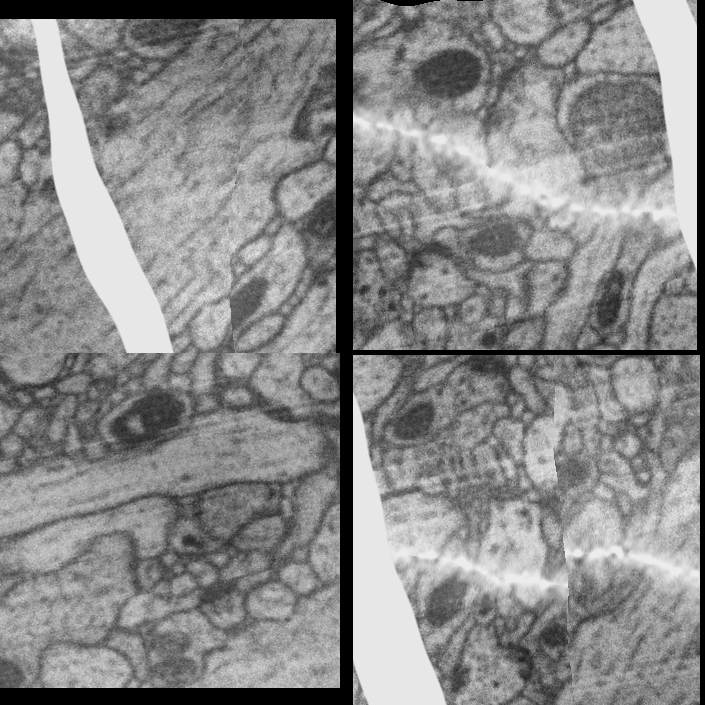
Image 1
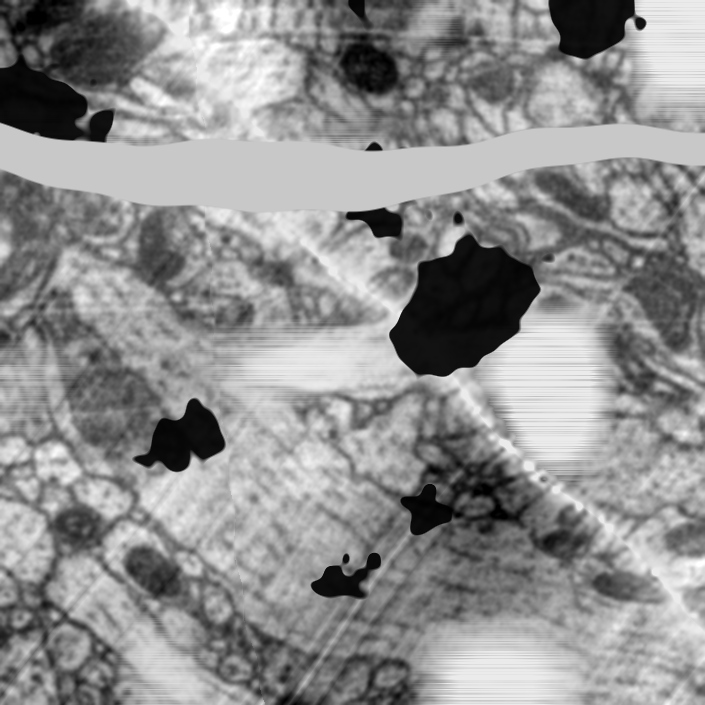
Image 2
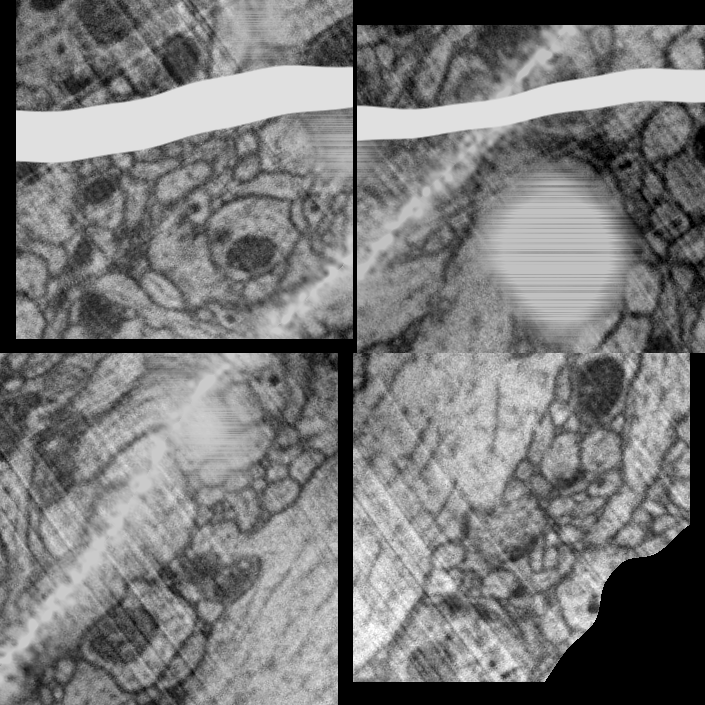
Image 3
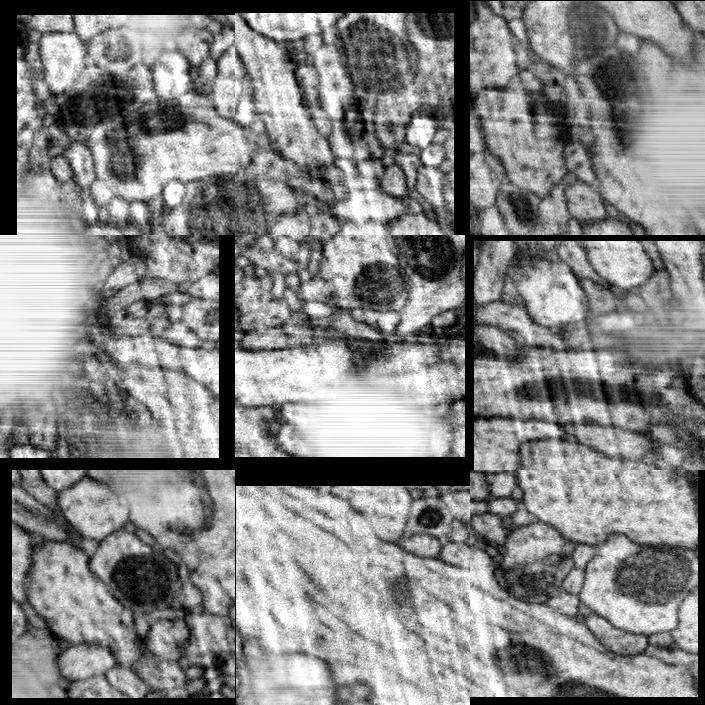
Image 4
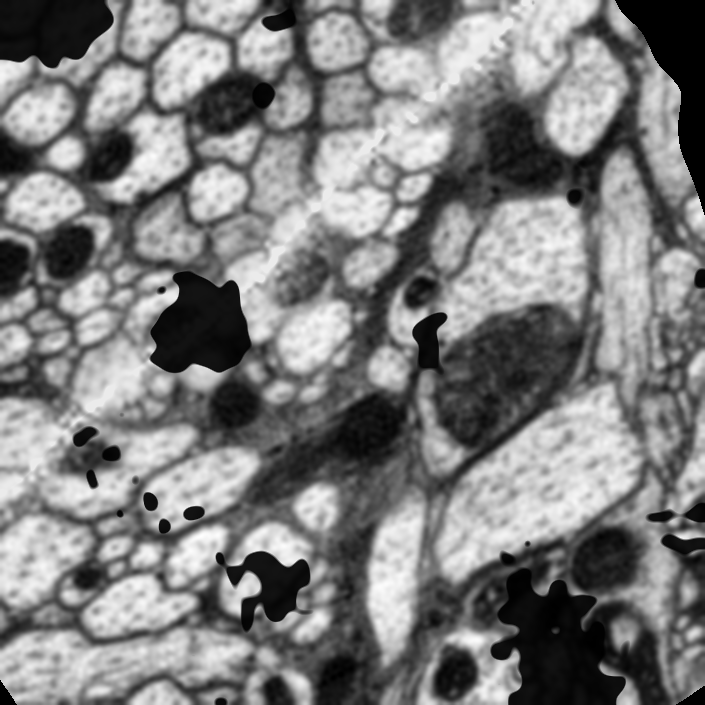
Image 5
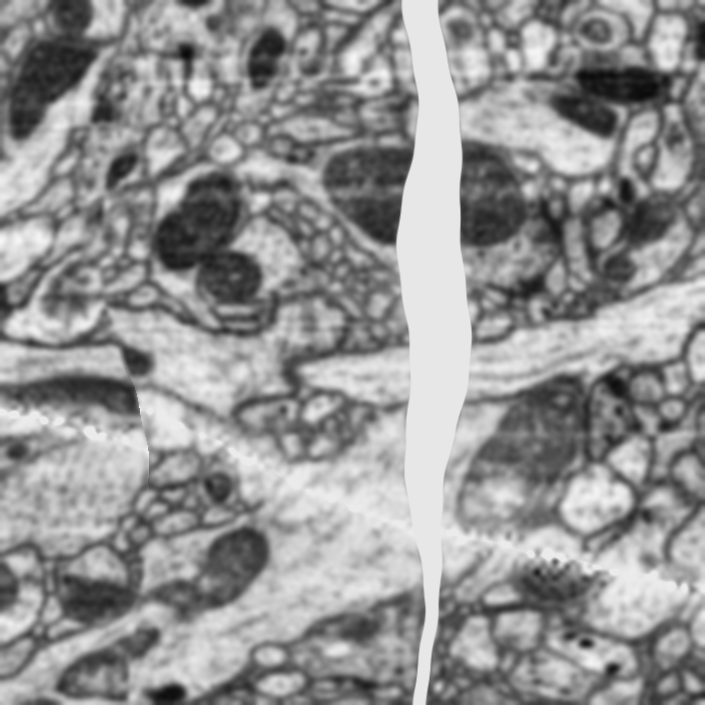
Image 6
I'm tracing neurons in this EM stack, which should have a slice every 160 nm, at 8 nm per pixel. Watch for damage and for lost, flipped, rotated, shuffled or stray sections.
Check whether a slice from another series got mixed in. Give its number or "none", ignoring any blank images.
5

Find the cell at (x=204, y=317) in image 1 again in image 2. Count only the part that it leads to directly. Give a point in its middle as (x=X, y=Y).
(x=216, y=606)

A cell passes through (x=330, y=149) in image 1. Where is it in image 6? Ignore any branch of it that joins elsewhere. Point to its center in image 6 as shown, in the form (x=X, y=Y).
(x=632, y=458)

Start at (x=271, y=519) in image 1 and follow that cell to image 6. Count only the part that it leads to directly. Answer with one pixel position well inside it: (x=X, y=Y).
(x=175, y=469)

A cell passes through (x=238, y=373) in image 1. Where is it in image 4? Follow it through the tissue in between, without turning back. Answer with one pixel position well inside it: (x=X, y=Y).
(x=496, y=253)

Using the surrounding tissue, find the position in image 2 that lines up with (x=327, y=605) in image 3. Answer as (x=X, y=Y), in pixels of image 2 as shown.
(x=491, y=605)

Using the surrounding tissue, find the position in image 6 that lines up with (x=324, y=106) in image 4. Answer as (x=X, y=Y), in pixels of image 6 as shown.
(x=289, y=71)

